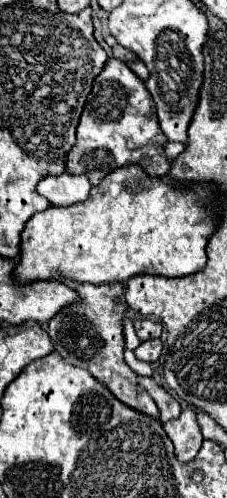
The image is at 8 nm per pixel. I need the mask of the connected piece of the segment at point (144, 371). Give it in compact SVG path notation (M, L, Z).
M125 349L125 361L127 361L127 365L129 365L135 373L139 373L139 375L149 375L149 377L151 377L151 373L153 373L151 365L149 365L149 363L143 363L143 361L137 361L131 349Z

